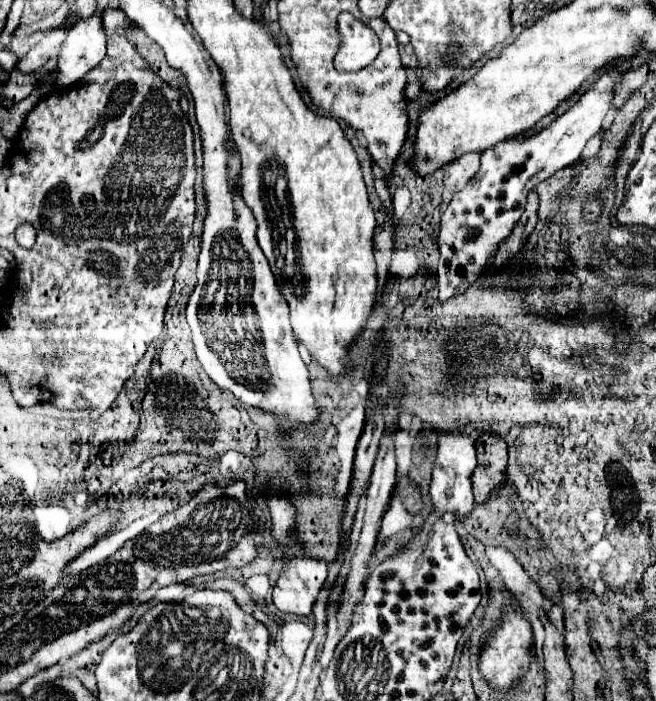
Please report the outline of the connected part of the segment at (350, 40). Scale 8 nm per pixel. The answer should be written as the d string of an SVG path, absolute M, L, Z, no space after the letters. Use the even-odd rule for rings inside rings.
M349 12L337 16L337 26L341 44L335 54L335 68L339 72L355 72L369 66L379 52L377 34Z

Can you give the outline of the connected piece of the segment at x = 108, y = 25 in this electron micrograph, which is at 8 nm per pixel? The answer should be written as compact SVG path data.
M107 8L103 12L103 26L105 26L107 34L113 34L117 28L127 28L127 24L129 24L129 20L119 8Z

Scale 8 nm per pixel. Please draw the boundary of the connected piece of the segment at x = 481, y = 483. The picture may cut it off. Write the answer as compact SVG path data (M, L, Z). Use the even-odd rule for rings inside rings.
M483 432L477 440L477 466L473 480L475 502L483 504L491 490L505 484L507 468L507 444L497 434Z

